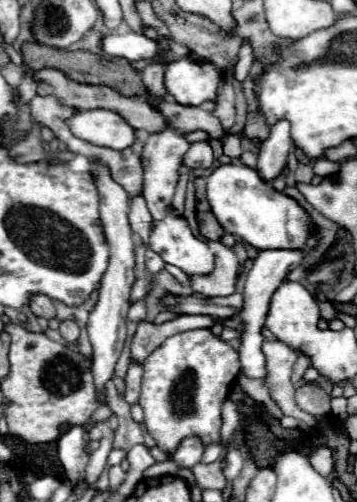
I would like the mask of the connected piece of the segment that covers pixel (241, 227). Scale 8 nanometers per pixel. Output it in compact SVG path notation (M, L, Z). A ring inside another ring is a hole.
M220 165L208 179L208 201L212 213L226 233L260 249L306 249L316 225L308 211L292 197L276 191L260 173L246 165Z

